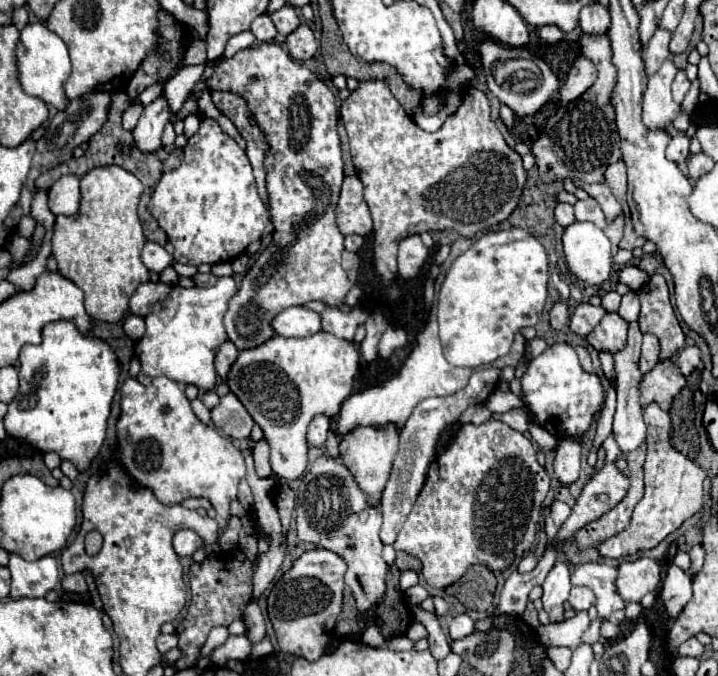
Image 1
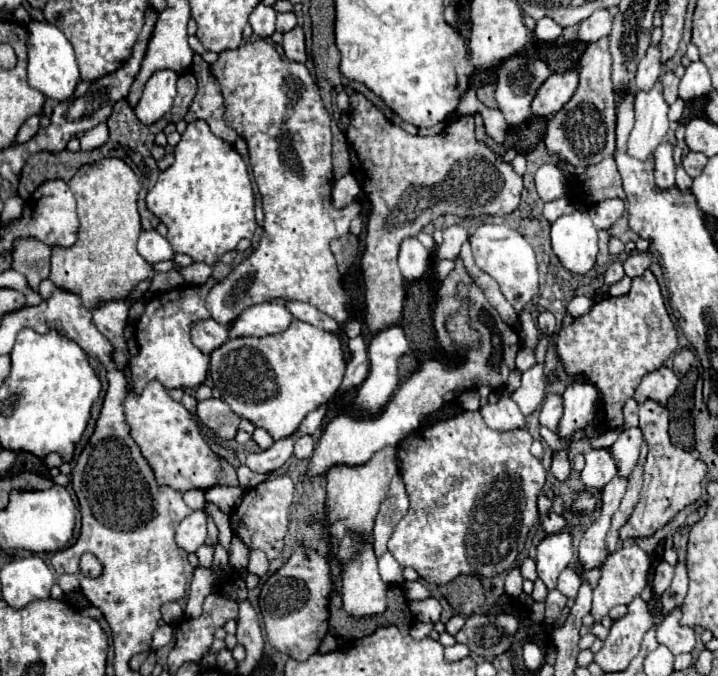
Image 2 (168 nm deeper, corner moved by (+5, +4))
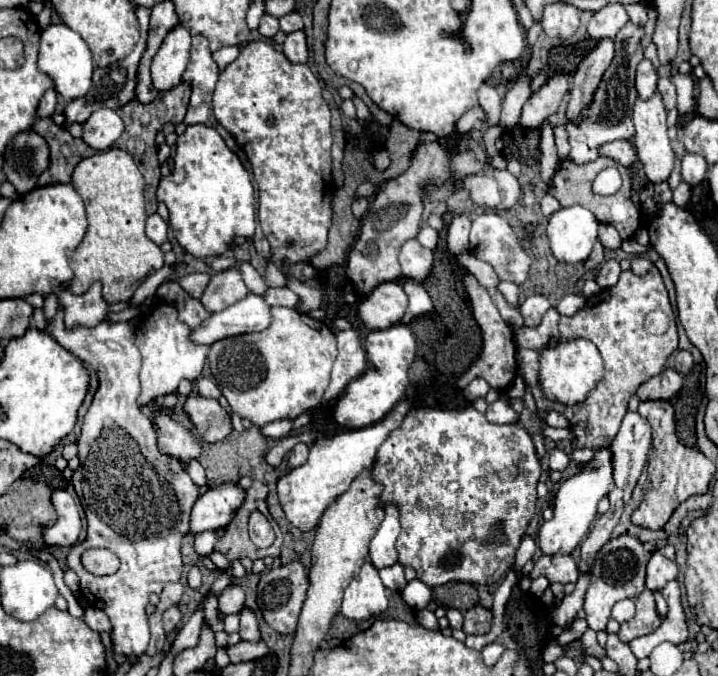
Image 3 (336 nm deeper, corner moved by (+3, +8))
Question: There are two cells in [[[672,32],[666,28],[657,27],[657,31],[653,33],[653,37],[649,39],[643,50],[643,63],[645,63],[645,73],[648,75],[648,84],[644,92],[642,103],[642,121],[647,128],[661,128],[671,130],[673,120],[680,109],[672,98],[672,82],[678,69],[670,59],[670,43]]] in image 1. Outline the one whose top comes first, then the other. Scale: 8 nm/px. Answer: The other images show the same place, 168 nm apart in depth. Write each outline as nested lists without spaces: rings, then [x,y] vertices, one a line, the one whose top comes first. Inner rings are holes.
[[[657,27],[657,31],[653,33],[653,37],[644,47],[643,63],[645,63],[645,73],[648,76],[657,72],[661,64],[672,56],[672,52],[670,52],[671,38],[671,31]]]
[[[668,59],[661,64],[657,72],[648,76],[642,103],[642,121],[647,128],[671,130],[680,109],[680,105],[672,98],[672,82],[677,72],[675,63]]]

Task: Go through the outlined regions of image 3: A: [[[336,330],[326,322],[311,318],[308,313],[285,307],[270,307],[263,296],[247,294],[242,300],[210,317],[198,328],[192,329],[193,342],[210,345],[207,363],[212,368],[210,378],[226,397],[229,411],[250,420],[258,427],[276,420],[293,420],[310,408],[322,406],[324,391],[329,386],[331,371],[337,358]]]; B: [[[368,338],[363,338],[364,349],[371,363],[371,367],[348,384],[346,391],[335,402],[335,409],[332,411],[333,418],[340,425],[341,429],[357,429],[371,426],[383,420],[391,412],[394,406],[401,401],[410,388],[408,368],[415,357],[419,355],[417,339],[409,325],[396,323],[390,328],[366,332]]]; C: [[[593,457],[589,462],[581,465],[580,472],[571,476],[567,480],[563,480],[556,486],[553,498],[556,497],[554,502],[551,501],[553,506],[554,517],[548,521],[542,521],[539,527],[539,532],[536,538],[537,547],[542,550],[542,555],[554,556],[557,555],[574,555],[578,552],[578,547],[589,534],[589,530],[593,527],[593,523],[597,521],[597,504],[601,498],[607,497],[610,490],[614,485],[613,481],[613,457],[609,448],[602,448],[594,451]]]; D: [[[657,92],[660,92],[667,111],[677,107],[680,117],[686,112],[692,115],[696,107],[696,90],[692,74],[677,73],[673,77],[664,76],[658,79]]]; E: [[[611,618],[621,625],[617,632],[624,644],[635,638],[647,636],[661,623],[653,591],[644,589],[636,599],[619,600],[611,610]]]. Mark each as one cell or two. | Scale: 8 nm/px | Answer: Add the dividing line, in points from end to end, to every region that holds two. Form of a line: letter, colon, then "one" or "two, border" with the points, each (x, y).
A: two, border (271, 307), (270, 315), (272, 318), (270, 323), (261, 331), (223, 337), (210, 345)
B: one
C: one
D: two, border (672, 77), (671, 82), (675, 88), (677, 106)
E: two, border (635, 599), (634, 614), (621, 625)

